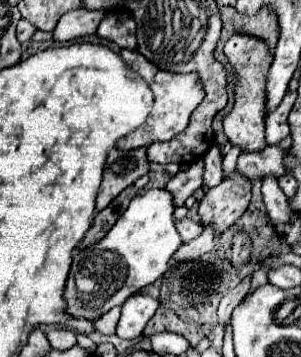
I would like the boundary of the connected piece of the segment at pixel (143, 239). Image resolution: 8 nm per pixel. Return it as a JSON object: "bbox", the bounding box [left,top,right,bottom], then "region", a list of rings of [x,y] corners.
{"bbox":[63,190,183,322],"region":[[[167,190],[141,192],[133,198],[129,208],[119,216],[119,220],[113,224],[113,228],[107,232],[105,238],[101,238],[95,246],[89,246],[85,250],[75,250],[73,266],[79,266],[79,272],[83,270],[83,266],[87,266],[87,262],[91,262],[91,258],[115,258],[115,270],[103,270],[103,286],[107,282],[111,290],[103,290],[103,294],[95,294],[91,302],[83,302],[83,294],[75,284],[75,270],[71,270],[63,294],[65,312],[71,314],[73,318],[97,322],[113,306],[121,306],[129,296],[153,284],[157,278],[161,278],[169,270],[171,256],[183,244],[173,224],[173,212],[175,212],[173,196]]]}

